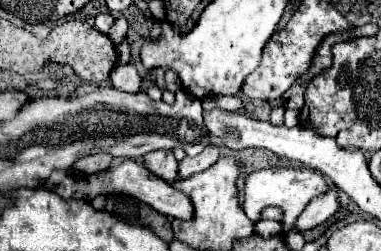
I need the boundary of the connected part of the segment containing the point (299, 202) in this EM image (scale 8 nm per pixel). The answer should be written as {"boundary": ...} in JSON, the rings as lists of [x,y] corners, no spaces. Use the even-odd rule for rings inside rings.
{"boundary":[[[270,167],[270,169],[258,169],[252,171],[246,177],[244,183],[244,213],[252,223],[260,221],[260,213],[264,207],[280,207],[284,211],[284,231],[290,231],[298,219],[298,215],[304,211],[304,207],[310,203],[310,199],[314,199],[316,195],[324,193],[328,189],[326,179],[322,177],[322,173],[314,171],[314,169],[288,169],[288,167]]]}

